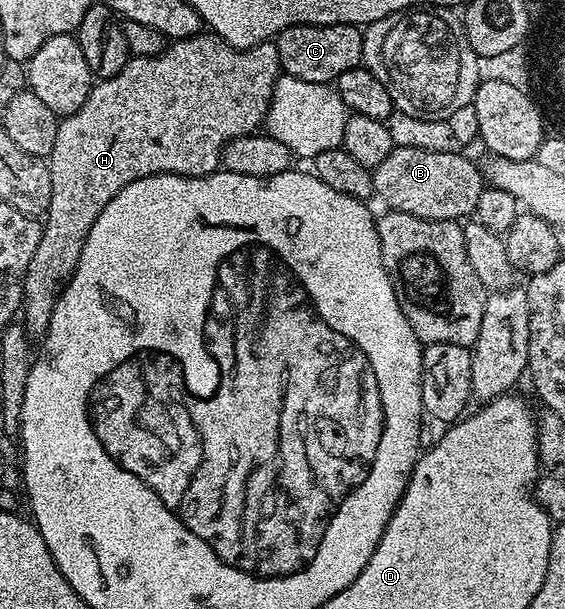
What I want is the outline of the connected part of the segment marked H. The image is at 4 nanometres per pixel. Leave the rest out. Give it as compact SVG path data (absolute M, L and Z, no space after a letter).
M203 33L201 35L193 35L187 39L173 40L164 51L156 56L135 55L124 65L124 69L120 69L120 73L116 73L111 79L95 82L91 86L84 105L80 105L80 109L76 109L71 115L65 116L59 122L56 129L56 145L52 145L52 153L48 156L48 166L50 176L52 177L52 201L50 202L50 208L46 210L44 216L42 240L32 255L32 261L28 264L27 275L23 281L23 300L20 315L24 320L27 336L45 336L46 331L50 328L54 306L62 298L62 292L65 291L70 284L70 279L76 273L78 262L80 261L80 253L84 249L84 241L88 237L92 225L96 225L96 217L100 217L104 205L108 205L108 201L112 201L112 197L116 197L116 193L120 193L120 189L124 189L128 185L132 185L132 181L140 181L144 177L152 177L153 175L210 175L213 171L219 170L222 162L222 153L231 141L236 137L253 135L265 124L274 86L278 76L281 74L283 74L283 70L280 65L280 53L278 52L277 42L267 41L258 43L255 47L240 49L239 47L228 45L213 33Z

